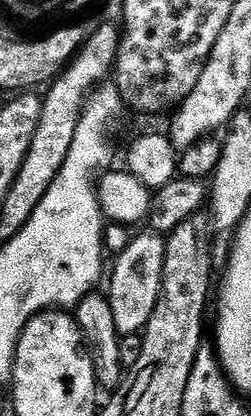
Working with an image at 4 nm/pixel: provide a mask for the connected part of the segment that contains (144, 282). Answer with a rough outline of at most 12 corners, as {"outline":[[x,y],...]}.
{"outline":[[164,239],[114,259],[113,324],[142,331],[163,279]]}

